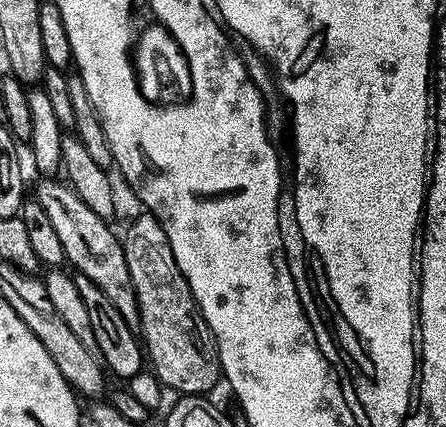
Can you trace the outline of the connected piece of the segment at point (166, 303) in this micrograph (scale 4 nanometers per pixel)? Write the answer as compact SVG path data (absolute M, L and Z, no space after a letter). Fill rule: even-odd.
M143 210L124 228L127 229L121 232L121 239L125 266L129 266L129 278L133 278L141 340L155 377L164 389L171 391L172 388L175 394L210 393L210 388L221 380L219 348L193 298L193 290L189 290L185 274L181 274L181 266L177 266L177 258L173 258L173 246L161 222Z

